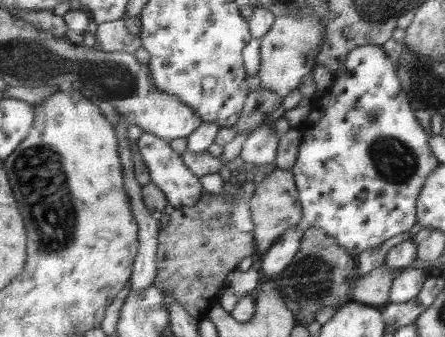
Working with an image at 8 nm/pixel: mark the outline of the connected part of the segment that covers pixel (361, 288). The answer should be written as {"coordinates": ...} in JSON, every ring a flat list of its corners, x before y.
{"coordinates":[[385,266,371,270,360,276,352,287,351,301,357,301,370,306,386,305,388,303,392,281,396,274]]}

